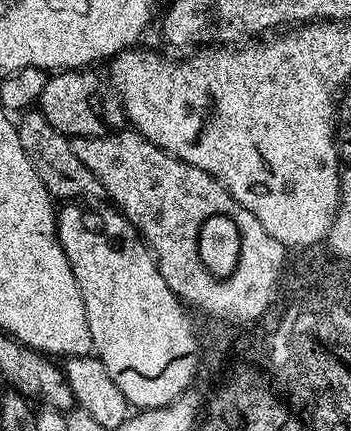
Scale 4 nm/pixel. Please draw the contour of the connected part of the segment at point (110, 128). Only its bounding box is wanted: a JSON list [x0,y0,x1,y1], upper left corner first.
[37,70,128,138]

